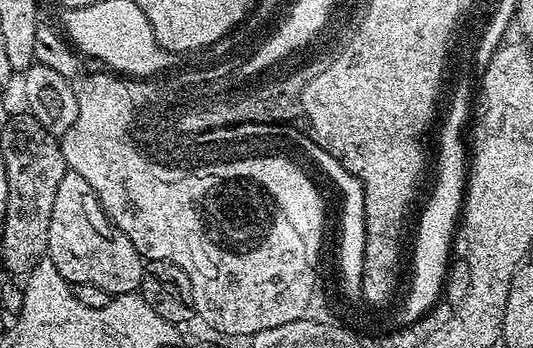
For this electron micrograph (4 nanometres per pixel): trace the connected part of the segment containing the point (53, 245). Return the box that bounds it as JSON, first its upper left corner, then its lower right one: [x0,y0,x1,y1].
[46,170,146,296]

